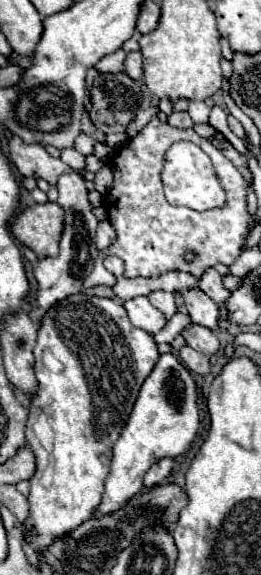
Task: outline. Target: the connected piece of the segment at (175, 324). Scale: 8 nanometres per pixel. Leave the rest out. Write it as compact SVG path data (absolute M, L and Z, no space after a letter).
M177 312L177 314L169 320L169 324L167 324L159 334L155 334L153 338L155 338L157 344L161 344L161 342L171 342L171 340L173 340L179 332L183 332L183 328L187 328L189 324L193 324L191 318L189 318L187 314Z

